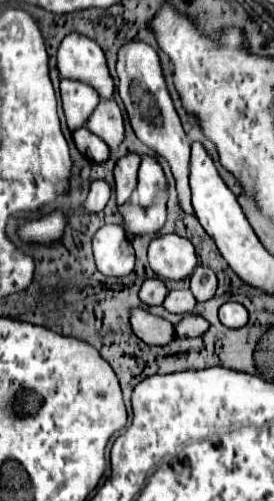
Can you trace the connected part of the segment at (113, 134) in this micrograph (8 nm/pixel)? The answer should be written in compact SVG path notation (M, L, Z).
M113 98L101 100L93 110L93 114L89 116L89 120L85 122L85 126L93 134L97 134L111 150L117 150L117 146L123 140L123 132L125 132L123 114Z

